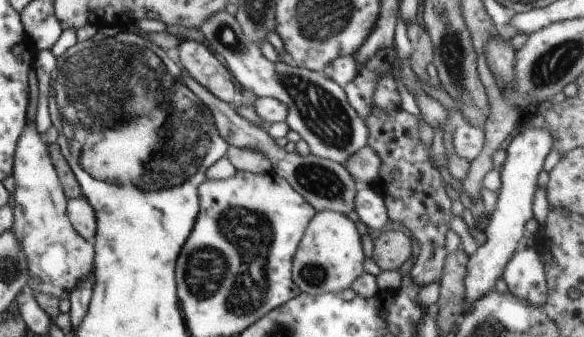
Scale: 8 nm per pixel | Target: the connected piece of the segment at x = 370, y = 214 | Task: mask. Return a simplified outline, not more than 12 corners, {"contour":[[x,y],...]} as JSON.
{"contour":[[373,186],[356,192],[354,209],[368,228],[391,222],[384,199]]}

